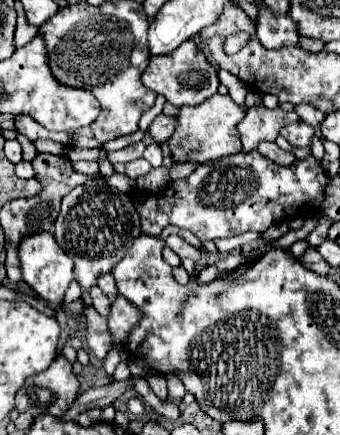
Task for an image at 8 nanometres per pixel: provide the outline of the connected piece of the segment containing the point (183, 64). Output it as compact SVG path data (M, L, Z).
M188 40L188 42L184 42L184 46L178 46L172 54L152 56L148 68L142 74L142 84L146 88L154 90L156 94L162 94L170 104L180 108L186 104L196 106L196 104L208 100L210 96L214 96L220 80L218 80L218 72L208 62L204 52L196 46L196 42Z

